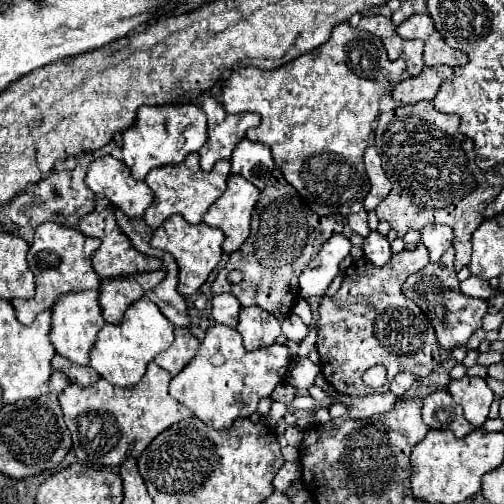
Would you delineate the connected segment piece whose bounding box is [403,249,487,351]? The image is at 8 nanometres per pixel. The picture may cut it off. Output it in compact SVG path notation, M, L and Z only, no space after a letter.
M453 249L445 251L439 263L429 263L423 271L417 271L407 277L403 283L403 293L407 299L411 299L415 305L421 307L421 311L431 321L437 341L443 349L453 351L455 347L467 345L469 338L477 329L481 329L481 319L487 313L487 301L467 297L459 289L459 279L453 267Z

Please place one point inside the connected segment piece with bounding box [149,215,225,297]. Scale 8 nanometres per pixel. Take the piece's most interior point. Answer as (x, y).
(197, 248)

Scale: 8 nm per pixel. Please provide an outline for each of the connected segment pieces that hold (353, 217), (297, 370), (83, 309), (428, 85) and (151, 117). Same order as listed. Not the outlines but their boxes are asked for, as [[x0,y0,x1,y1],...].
[[347,201,371,237],[287,359,319,389],[49,289,105,365],[391,65,453,105],[123,105,207,179]]

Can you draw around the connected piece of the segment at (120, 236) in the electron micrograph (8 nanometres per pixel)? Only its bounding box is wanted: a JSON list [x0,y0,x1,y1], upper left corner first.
[79,209,163,279]

